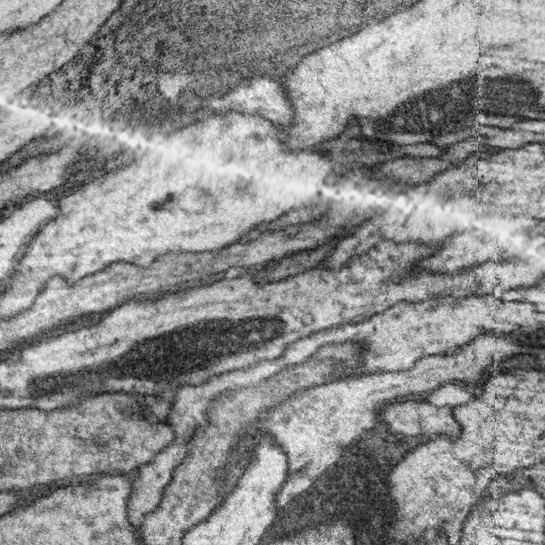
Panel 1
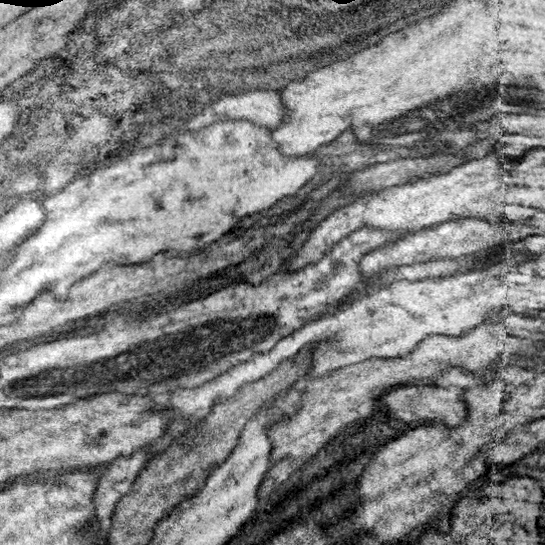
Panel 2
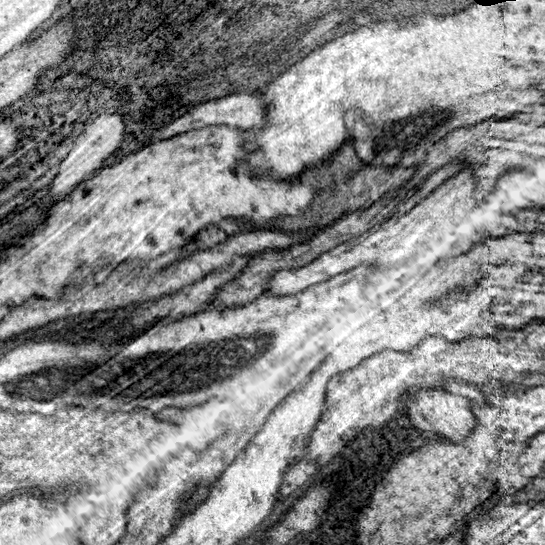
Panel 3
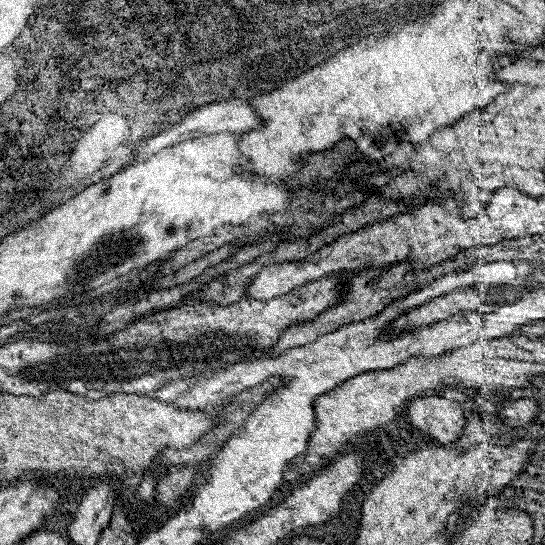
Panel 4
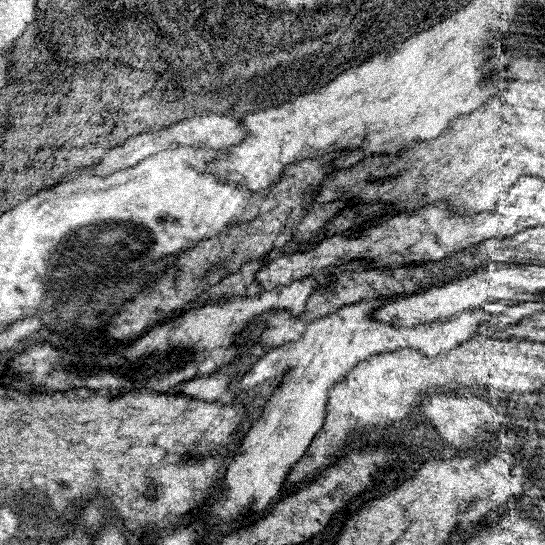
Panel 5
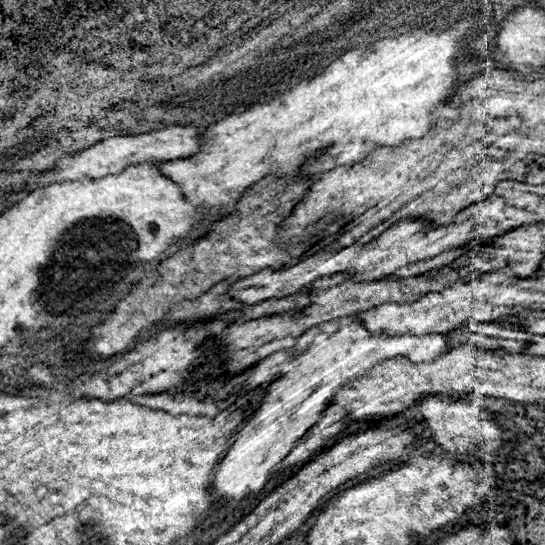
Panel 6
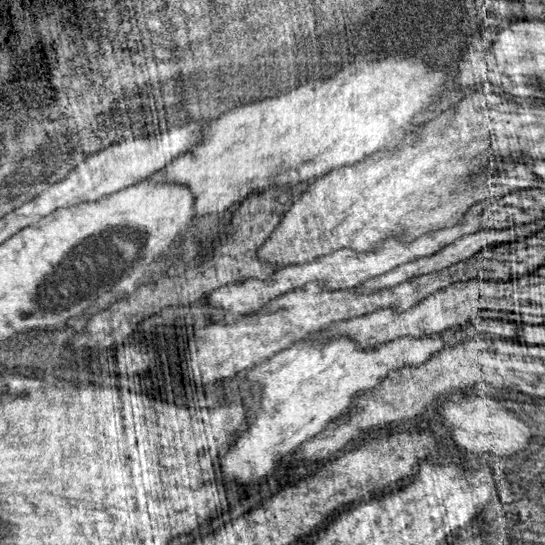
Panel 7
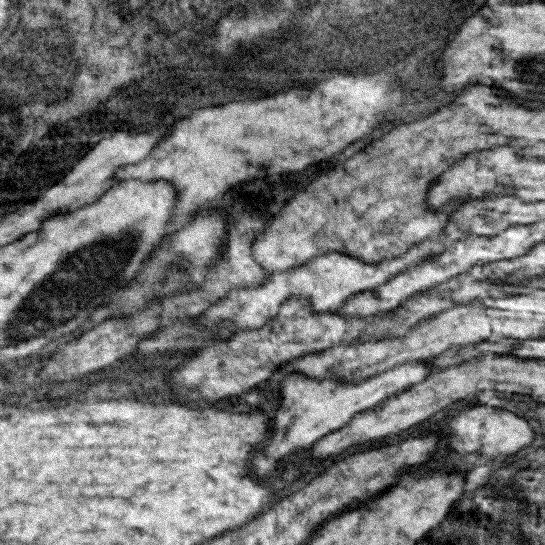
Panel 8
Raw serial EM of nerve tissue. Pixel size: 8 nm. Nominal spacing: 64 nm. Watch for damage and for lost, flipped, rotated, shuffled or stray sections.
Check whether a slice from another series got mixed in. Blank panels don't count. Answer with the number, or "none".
none

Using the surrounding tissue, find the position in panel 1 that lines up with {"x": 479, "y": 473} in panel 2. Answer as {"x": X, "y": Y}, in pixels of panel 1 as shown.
{"x": 482, "y": 492}

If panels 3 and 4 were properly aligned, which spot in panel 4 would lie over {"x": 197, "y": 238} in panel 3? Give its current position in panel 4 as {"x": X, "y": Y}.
{"x": 202, "y": 242}

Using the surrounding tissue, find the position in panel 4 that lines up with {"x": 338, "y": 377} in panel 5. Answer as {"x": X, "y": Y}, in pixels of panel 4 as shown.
{"x": 326, "y": 394}

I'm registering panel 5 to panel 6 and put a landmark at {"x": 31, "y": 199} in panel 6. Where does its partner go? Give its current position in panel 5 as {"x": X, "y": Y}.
{"x": 18, "y": 212}

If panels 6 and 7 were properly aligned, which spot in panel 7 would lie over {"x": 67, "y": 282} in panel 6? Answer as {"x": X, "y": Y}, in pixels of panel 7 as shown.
{"x": 79, "y": 280}

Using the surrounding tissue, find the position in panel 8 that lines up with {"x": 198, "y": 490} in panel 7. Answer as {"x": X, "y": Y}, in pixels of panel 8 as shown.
{"x": 223, "y": 488}

